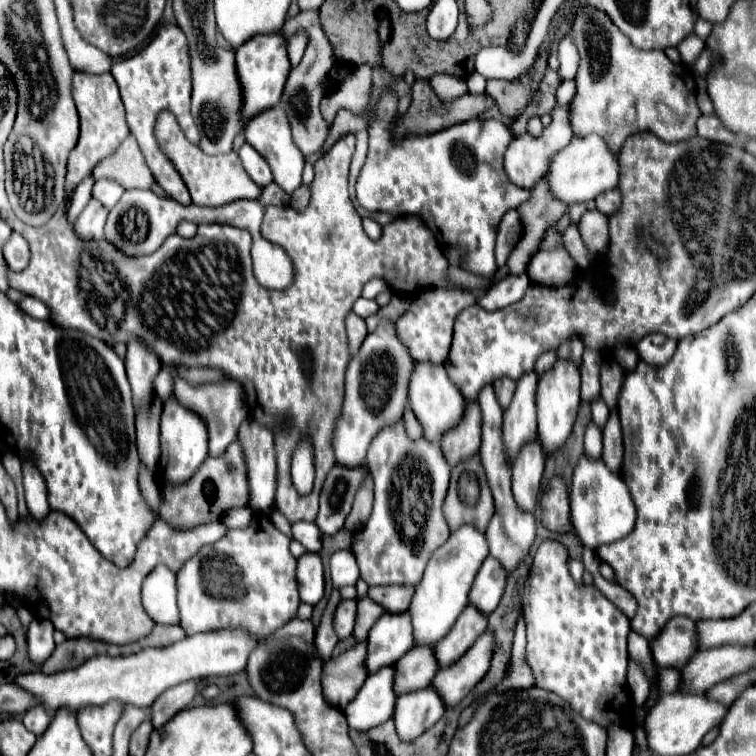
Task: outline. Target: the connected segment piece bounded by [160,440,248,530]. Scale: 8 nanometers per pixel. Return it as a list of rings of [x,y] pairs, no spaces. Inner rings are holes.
[[[232,442],[220,458],[208,456],[198,472],[194,474],[194,488],[188,492],[164,492],[162,494],[162,512],[160,518],[172,528],[194,528],[208,522],[218,522],[232,508],[248,506],[248,470],[244,462],[242,444]]]

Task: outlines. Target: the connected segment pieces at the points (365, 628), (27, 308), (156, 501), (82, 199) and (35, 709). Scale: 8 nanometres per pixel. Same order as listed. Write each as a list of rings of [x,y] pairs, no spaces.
[[[368,596],[358,598],[358,614],[356,614],[356,628],[354,628],[354,638],[358,642],[364,642],[368,638],[370,628],[378,622],[378,618],[384,614],[382,606],[376,602],[370,602]]]
[[[32,296],[25,297],[17,305],[20,310],[34,318],[48,320],[48,316],[50,316],[50,312],[44,303]]]
[[[142,464],[140,466],[140,488],[142,488],[142,492],[144,492],[144,498],[146,498],[146,502],[150,504],[150,508],[154,508],[154,512],[158,512],[158,506],[160,506],[160,494],[158,494],[158,484],[156,484],[156,480],[154,480],[154,476],[152,476],[152,472]]]
[[[90,176],[90,178],[86,178],[86,180],[76,188],[76,192],[74,192],[74,196],[72,196],[72,202],[70,202],[70,208],[68,208],[68,218],[70,218],[70,222],[74,222],[74,220],[80,216],[80,212],[84,210],[84,206],[90,202],[90,198],[92,198],[92,186],[94,186],[94,178]]]
[[[32,706],[30,710],[26,710],[26,714],[24,714],[24,718],[22,718],[24,726],[26,726],[30,732],[34,732],[36,736],[40,736],[40,734],[46,732],[50,720],[52,720],[52,714],[50,714],[46,708],[42,708],[42,706]]]

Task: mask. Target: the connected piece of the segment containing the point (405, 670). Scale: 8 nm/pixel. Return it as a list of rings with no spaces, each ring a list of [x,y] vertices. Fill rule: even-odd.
[[[414,646],[412,652],[404,654],[396,664],[396,694],[406,694],[410,690],[424,688],[432,682],[438,672],[438,662],[434,662],[432,646]]]

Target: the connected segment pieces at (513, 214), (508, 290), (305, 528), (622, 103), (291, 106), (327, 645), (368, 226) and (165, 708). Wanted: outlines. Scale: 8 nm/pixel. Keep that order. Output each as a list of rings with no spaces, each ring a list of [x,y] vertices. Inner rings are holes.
[[[516,210],[506,212],[504,220],[500,222],[500,228],[498,228],[498,240],[496,240],[496,250],[494,250],[498,268],[506,264],[510,252],[516,248],[522,234],[524,234],[524,226],[520,220],[520,214]]]
[[[526,274],[506,276],[500,282],[496,282],[482,298],[478,298],[476,304],[482,306],[484,310],[500,310],[504,306],[518,302],[528,290],[528,286],[530,286],[530,278]]]
[[[296,522],[296,524],[292,524],[292,538],[298,540],[308,552],[318,552],[322,548],[320,530],[314,522]]]
[[[580,8],[576,12],[572,38],[582,56],[576,74],[578,92],[570,104],[574,136],[598,134],[606,138],[612,150],[620,150],[624,140],[636,132],[652,132],[662,142],[678,142],[696,136],[696,120],[700,116],[696,82],[684,66],[672,64],[660,50],[638,50],[604,12],[594,8]],[[662,102],[676,116],[670,124],[658,118],[658,104]]]
[[[310,10],[310,12],[300,12],[298,16],[294,18],[286,18],[284,26],[281,31],[283,37],[288,39],[289,36],[294,34],[294,30],[298,28],[304,28],[308,34],[310,34],[310,42],[308,42],[308,48],[300,60],[300,64],[296,68],[292,68],[288,80],[286,80],[286,88],[284,88],[284,94],[282,94],[282,108],[286,110],[286,116],[290,120],[290,126],[292,126],[292,136],[294,136],[294,142],[296,146],[302,150],[302,154],[312,154],[316,150],[320,150],[320,146],[324,144],[326,140],[326,122],[322,120],[322,114],[320,114],[320,100],[326,92],[326,78],[328,78],[328,72],[330,68],[336,64],[334,60],[334,52],[332,52],[332,46],[330,46],[330,40],[326,38],[322,26],[320,26],[320,16],[318,16],[318,10]]]
[[[334,588],[332,596],[328,600],[328,606],[324,610],[322,622],[320,622],[318,630],[316,630],[316,640],[314,640],[316,650],[318,650],[318,654],[322,654],[324,660],[328,660],[332,656],[332,650],[334,650],[336,642],[338,642],[338,636],[334,632],[334,612],[336,612],[338,604],[340,604],[340,590]]]
[[[364,218],[364,226],[362,228],[366,230],[370,240],[378,240],[380,234],[382,234],[382,226],[376,220],[370,220],[370,218]]]
[[[188,680],[184,684],[178,684],[174,688],[168,688],[154,704],[152,704],[152,714],[150,714],[150,722],[156,728],[164,726],[166,722],[170,722],[170,718],[174,718],[180,710],[184,710],[192,698],[198,692],[198,680]]]

